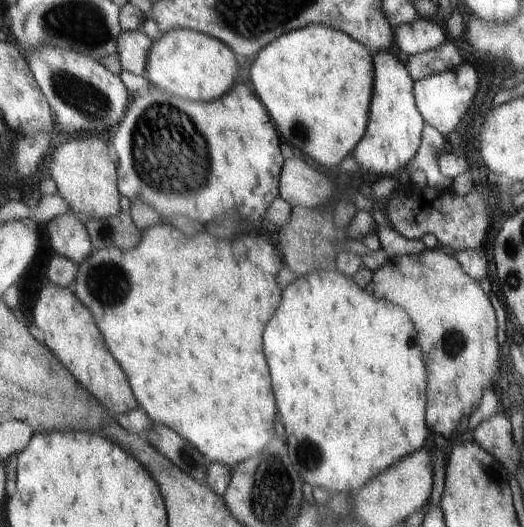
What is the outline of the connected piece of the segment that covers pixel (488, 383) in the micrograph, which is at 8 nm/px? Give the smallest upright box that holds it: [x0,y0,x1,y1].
[364,245,500,441]

